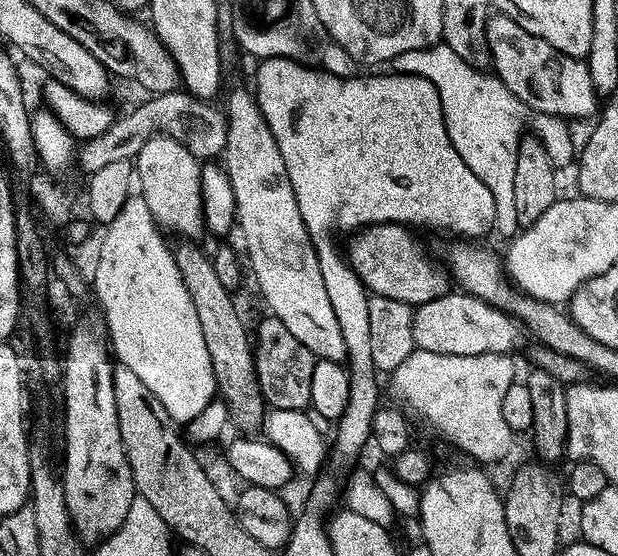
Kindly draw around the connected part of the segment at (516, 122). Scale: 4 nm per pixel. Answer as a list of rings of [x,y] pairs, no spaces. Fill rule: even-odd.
[[[445,45],[400,53],[390,60],[388,67],[395,75],[424,77],[436,85],[444,113],[444,125],[456,153],[460,153],[460,157],[464,157],[464,165],[468,165],[468,169],[472,169],[472,173],[476,173],[476,177],[488,185],[492,201],[496,201],[494,231],[505,237],[517,235],[520,220],[516,217],[516,157],[518,141],[524,134],[522,126],[526,118],[532,115],[530,108],[523,105],[520,97],[508,90],[497,75],[468,65],[464,57],[452,53],[452,49]]]

